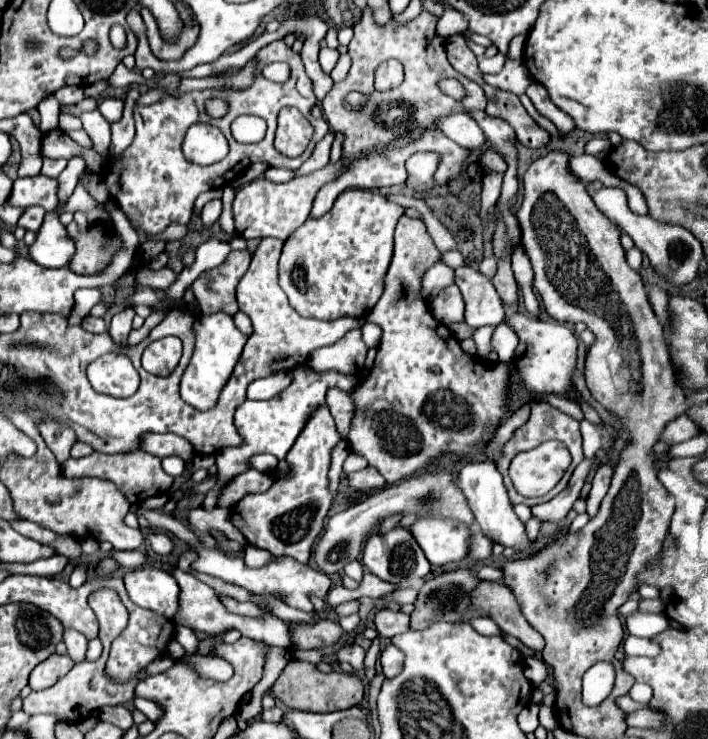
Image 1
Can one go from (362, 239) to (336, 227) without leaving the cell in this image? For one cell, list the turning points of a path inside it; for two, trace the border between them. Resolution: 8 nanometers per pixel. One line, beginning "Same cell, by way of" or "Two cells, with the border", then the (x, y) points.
Same cell, by way of (349, 230)

